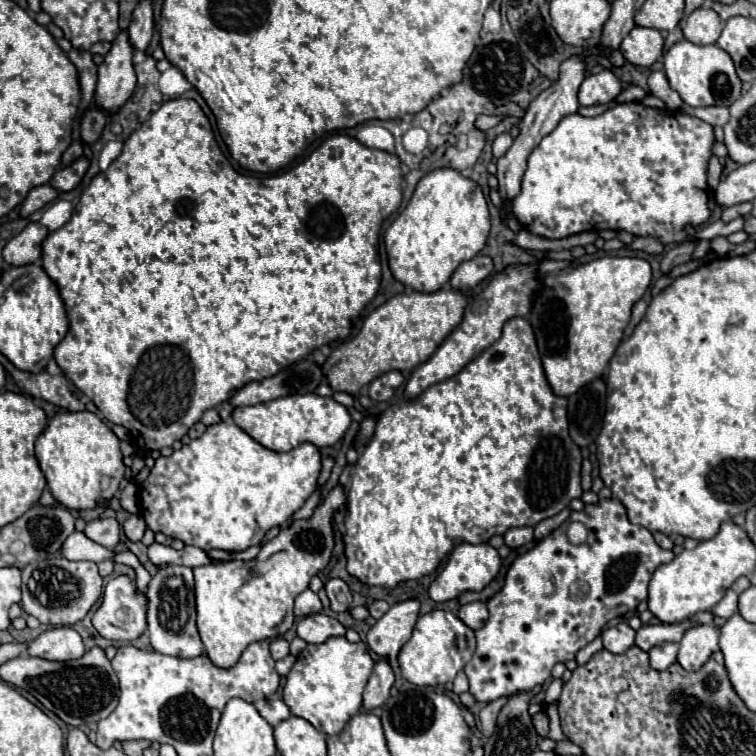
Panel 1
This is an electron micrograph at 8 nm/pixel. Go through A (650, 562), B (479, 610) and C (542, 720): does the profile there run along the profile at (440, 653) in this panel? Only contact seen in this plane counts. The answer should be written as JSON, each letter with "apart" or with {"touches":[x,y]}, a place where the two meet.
{"A":{"touches":[473,652]},"B":{"touches":[465,623]},"C":"apart"}

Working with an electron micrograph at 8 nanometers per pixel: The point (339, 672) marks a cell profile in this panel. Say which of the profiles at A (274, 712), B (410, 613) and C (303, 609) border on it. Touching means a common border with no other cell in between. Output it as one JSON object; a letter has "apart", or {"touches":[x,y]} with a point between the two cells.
{"A":{"touches":[285,704]},"B":{"touches":[366,644]},"C":"apart"}

